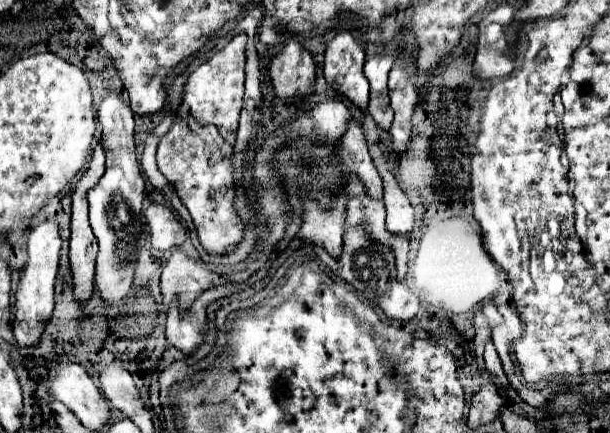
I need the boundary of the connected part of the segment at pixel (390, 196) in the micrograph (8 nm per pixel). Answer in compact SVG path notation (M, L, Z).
M369 143L369 153L373 157L373 163L383 179L383 201L387 209L387 231L391 235L409 235L413 229L413 207L403 193L403 189L397 185L395 177L389 173L387 163L375 143Z

